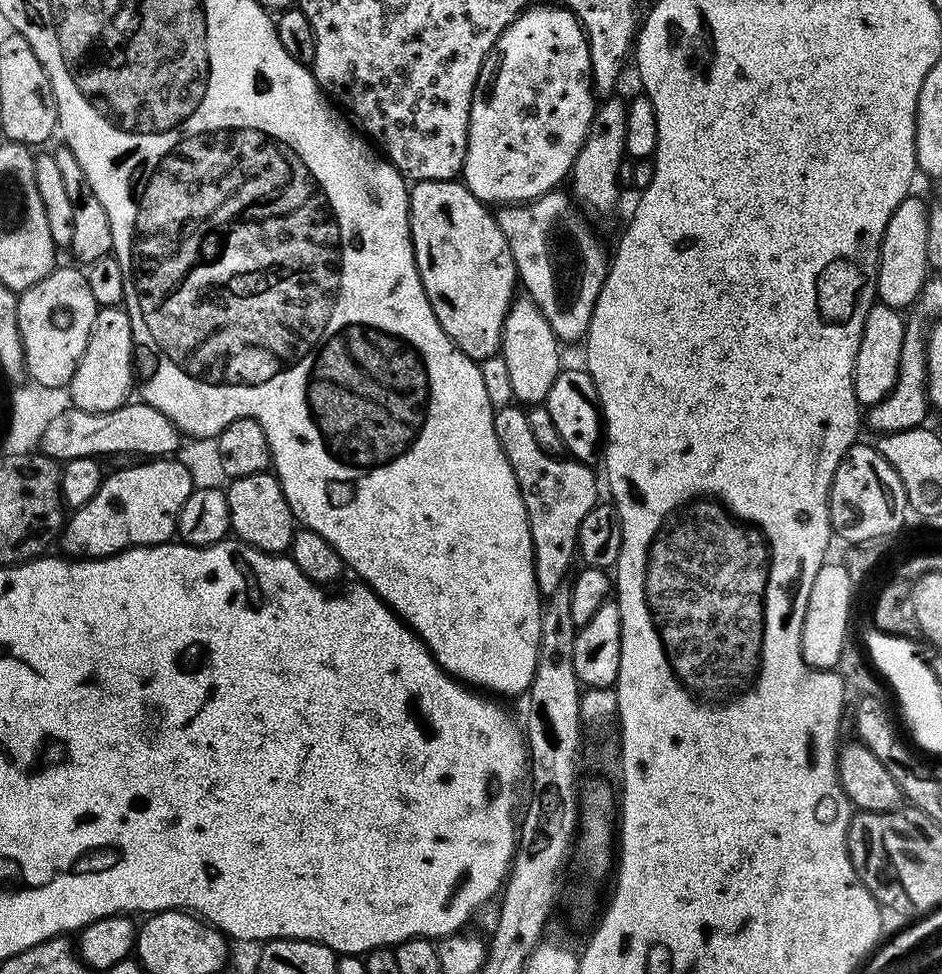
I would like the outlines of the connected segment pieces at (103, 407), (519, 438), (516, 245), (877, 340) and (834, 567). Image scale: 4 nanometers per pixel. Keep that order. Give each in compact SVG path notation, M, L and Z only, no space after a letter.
M123 306L100 308L90 330L90 342L86 342L86 350L78 362L78 370L74 370L74 378L70 378L66 395L72 399L69 400L71 407L87 412L109 412L129 403L131 392L134 392L134 345L130 314Z
M523 407L495 409L494 434L498 434L498 442L510 462L510 470L514 470L514 478L526 506L536 581L541 593L552 593L569 579L573 571L572 556L574 560L578 526L582 526L582 518L586 518L586 514L590 514L590 510L598 502L596 476L589 465L564 456L551 456L546 450L542 450L530 430L528 413Z
M550 191L527 204L501 207L495 217L508 239L523 291L546 314L546 322L550 322L557 340L580 342L587 337L596 299L604 288L610 256L604 253L591 226L579 216L573 197L560 191Z
M873 302L870 306L870 310L866 314L866 322L862 326L862 338L858 342L858 354L854 358L854 374L852 375L856 401L861 406L874 406L878 402L882 402L882 398L886 398L890 394L890 390L894 390L902 362L905 327L906 320L901 309L891 308L879 302Z
M826 562L810 586L810 602L806 602L806 618L802 622L802 658L811 668L832 670L839 665L842 646L849 639L848 615L852 612L854 585L843 563Z

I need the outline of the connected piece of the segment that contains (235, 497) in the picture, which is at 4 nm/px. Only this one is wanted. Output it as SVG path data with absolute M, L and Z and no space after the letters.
M271 471L250 474L233 479L226 488L230 506L231 531L243 543L261 552L284 554L291 549L292 539L298 527L295 516L286 502L286 494L280 481Z

